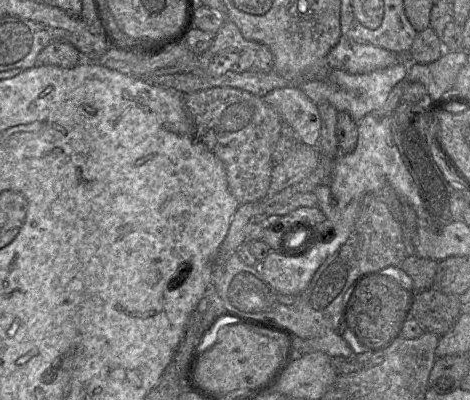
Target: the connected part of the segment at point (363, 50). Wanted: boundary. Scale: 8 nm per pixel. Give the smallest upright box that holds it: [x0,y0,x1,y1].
[325,36,400,74]

